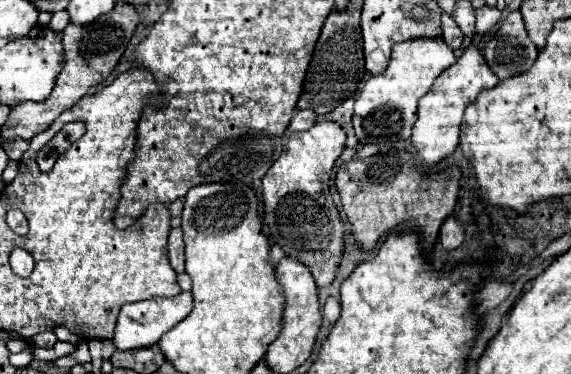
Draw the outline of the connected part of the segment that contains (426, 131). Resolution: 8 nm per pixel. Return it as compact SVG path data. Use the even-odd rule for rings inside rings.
M476 46L466 48L458 62L452 64L452 68L448 68L446 72L442 72L442 76L438 76L430 92L418 102L418 120L412 128L412 146L416 148L416 154L420 156L426 168L436 166L458 148L460 122L466 106L470 106L470 102L474 102L482 90L490 90L496 84L498 78L486 66L484 56Z

